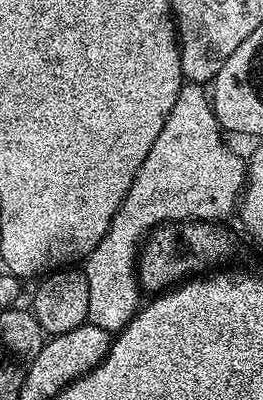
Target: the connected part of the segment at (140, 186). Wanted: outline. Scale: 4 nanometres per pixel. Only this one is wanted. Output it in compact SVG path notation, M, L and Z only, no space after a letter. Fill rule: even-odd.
M185 82L179 96L175 96L171 112L167 112L167 120L155 139L155 144L151 144L151 152L147 152L147 160L139 164L139 172L135 172L135 180L120 208L116 210L103 240L82 263L81 269L88 286L87 312L90 325L103 328L110 334L117 334L125 329L137 313L141 304L141 290L136 279L137 256L141 243L151 229L165 222L221 222L232 211L236 211L244 193L247 166L244 159L240 159L225 144L223 137L224 133L214 116L206 87L196 82Z

